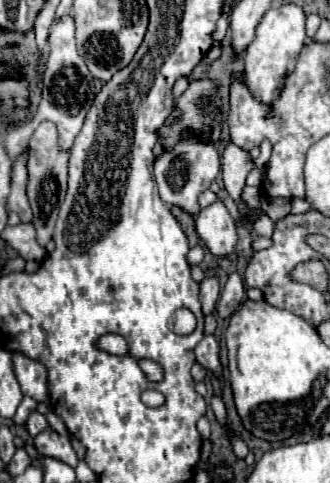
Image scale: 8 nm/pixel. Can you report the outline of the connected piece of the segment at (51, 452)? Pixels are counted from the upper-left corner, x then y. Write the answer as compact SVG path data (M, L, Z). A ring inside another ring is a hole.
M47 428L45 432L41 432L37 438L35 438L35 448L39 450L39 454L43 456L53 456L69 466L77 466L77 454L69 442L69 438L63 438L59 436L55 430Z

